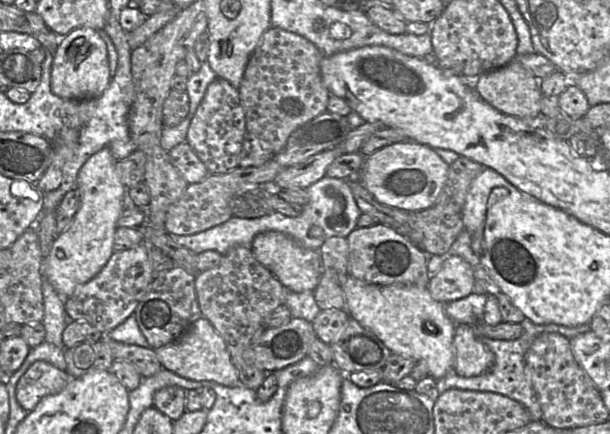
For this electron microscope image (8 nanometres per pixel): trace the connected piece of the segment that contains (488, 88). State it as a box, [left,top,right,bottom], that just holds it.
[473,59,542,118]

